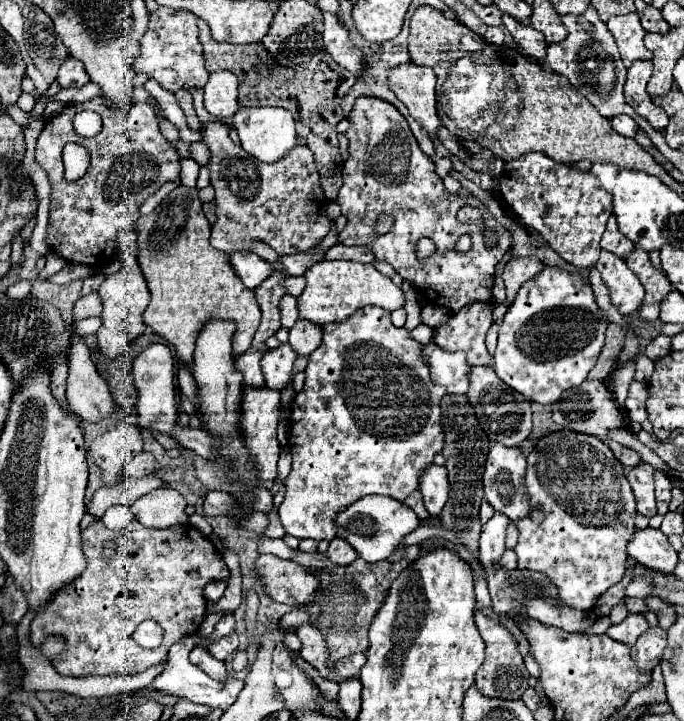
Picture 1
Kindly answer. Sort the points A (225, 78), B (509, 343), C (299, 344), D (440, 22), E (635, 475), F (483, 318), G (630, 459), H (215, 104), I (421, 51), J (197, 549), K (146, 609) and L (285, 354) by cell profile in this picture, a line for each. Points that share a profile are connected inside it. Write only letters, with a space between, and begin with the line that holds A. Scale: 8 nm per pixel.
A H
B
C
D I
E
F
G
J K
L

